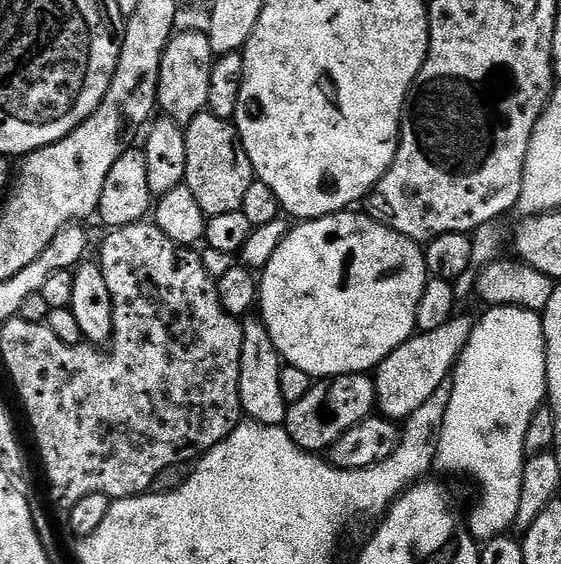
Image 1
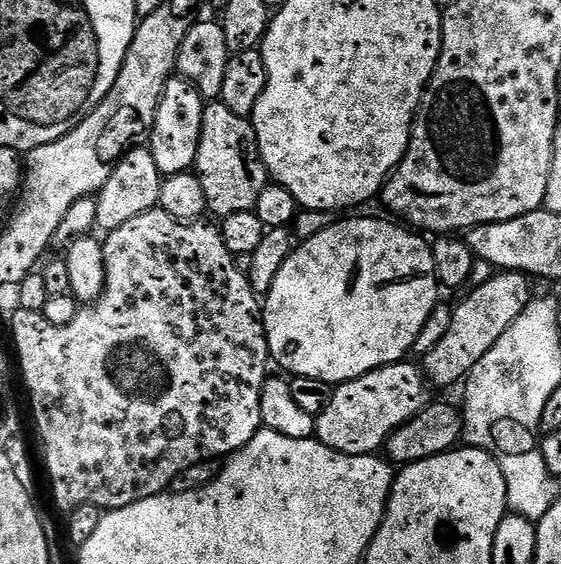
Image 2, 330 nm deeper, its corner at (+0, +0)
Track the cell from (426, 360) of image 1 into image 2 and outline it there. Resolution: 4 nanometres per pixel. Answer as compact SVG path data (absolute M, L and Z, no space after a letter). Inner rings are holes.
M498 272L494 277L478 285L464 300L460 301L448 324L448 330L428 351L422 371L433 386L450 386L463 381L474 365L481 361L505 333L513 321L519 319L528 300L529 279L523 273Z

